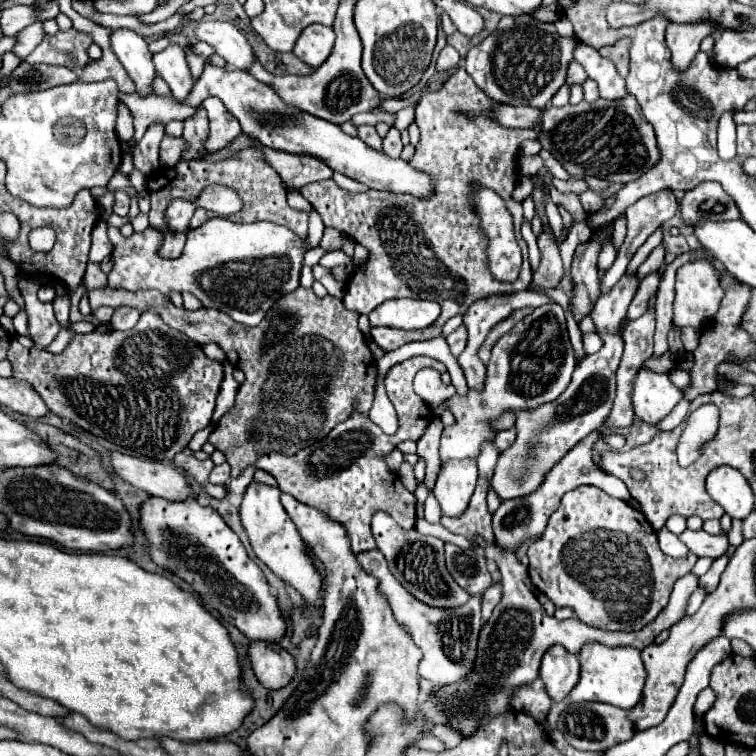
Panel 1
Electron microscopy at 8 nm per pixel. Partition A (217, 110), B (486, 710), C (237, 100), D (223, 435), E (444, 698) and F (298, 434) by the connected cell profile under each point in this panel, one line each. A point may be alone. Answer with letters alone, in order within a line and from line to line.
A
B E
C
D F

